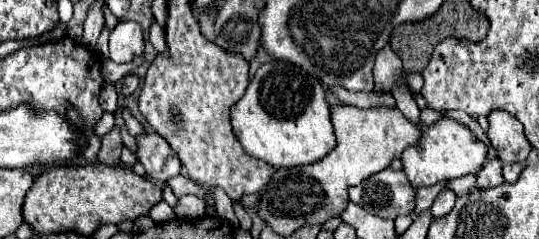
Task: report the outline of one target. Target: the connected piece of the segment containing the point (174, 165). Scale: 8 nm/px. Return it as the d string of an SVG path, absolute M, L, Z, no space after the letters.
M145 133L137 137L137 145L137 159L145 165L147 175L153 181L165 183L181 173L179 157L175 157L171 145L167 145L167 141L163 141L163 137L157 133Z

